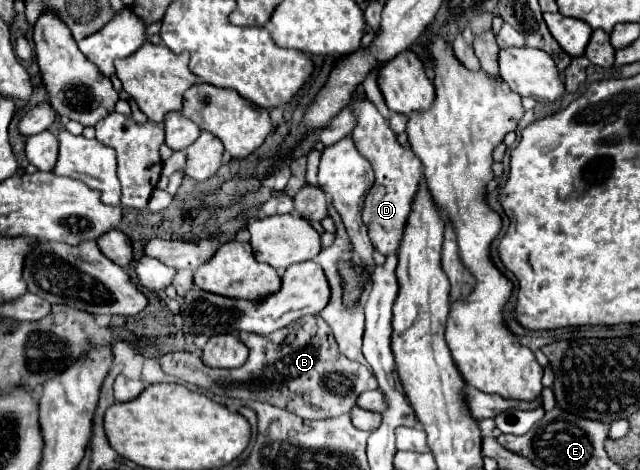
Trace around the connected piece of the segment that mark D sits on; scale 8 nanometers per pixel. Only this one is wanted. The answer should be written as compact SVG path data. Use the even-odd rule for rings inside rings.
M362 100L354 106L354 112L358 116L358 124L352 132L352 138L356 142L356 148L360 154L372 164L376 182L374 188L368 192L364 210L362 210L362 220L368 228L368 236L372 240L372 246L388 256L394 254L400 248L404 228L408 222L408 216L412 212L412 200L418 194L418 186L422 182L422 162L414 156L412 150L406 150L398 144L396 134L390 130L388 122L380 116L380 112L370 104L368 100Z

